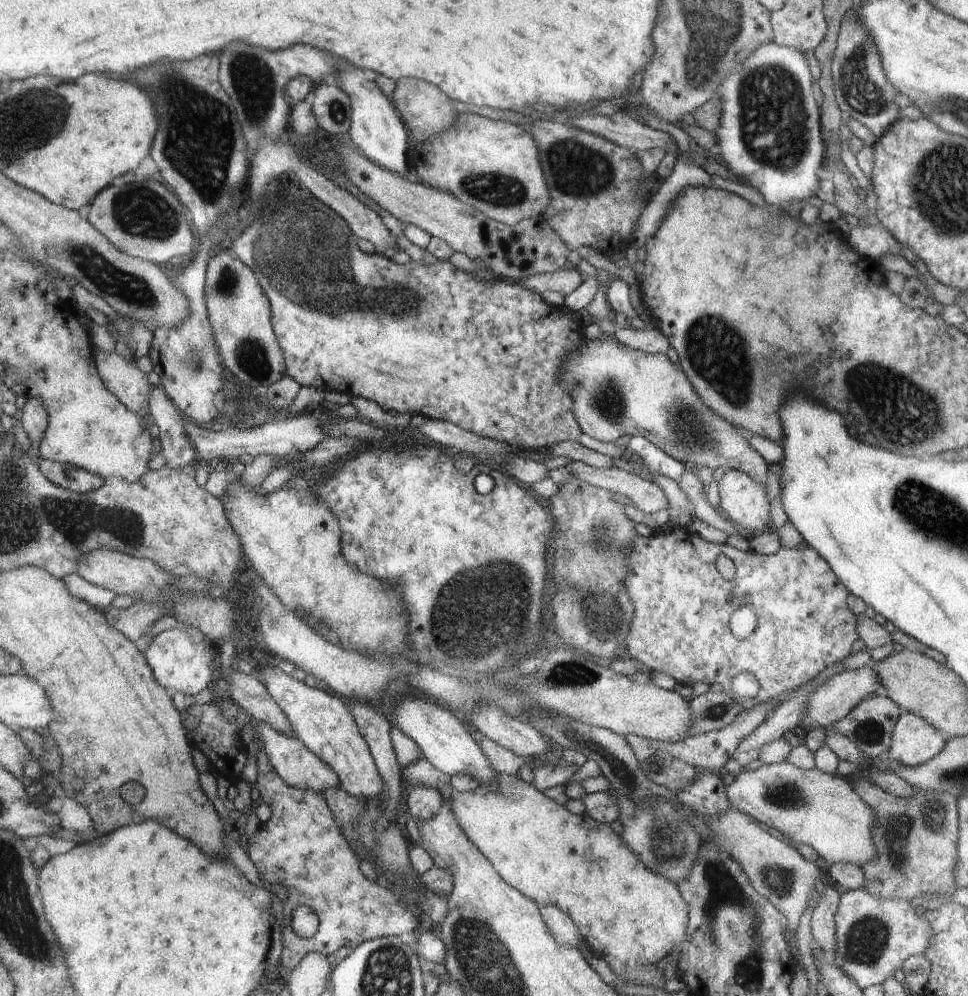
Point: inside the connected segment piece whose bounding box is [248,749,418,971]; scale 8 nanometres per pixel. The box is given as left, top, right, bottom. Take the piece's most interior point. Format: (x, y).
(300, 847)

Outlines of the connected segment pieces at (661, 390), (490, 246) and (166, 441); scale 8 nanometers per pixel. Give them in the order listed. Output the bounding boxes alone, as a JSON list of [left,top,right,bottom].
[[561,333,767,489],[334,147,571,282],[147,386,196,469]]

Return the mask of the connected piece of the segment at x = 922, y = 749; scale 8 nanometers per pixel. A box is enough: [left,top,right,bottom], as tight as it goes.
[885,714,946,767]

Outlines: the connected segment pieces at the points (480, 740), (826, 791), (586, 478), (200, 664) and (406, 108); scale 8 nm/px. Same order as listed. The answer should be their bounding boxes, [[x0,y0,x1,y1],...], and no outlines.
[[467,723,525,776],[725,760,877,866],[564,461,669,514],[143,627,219,695],[391,78,459,141]]

